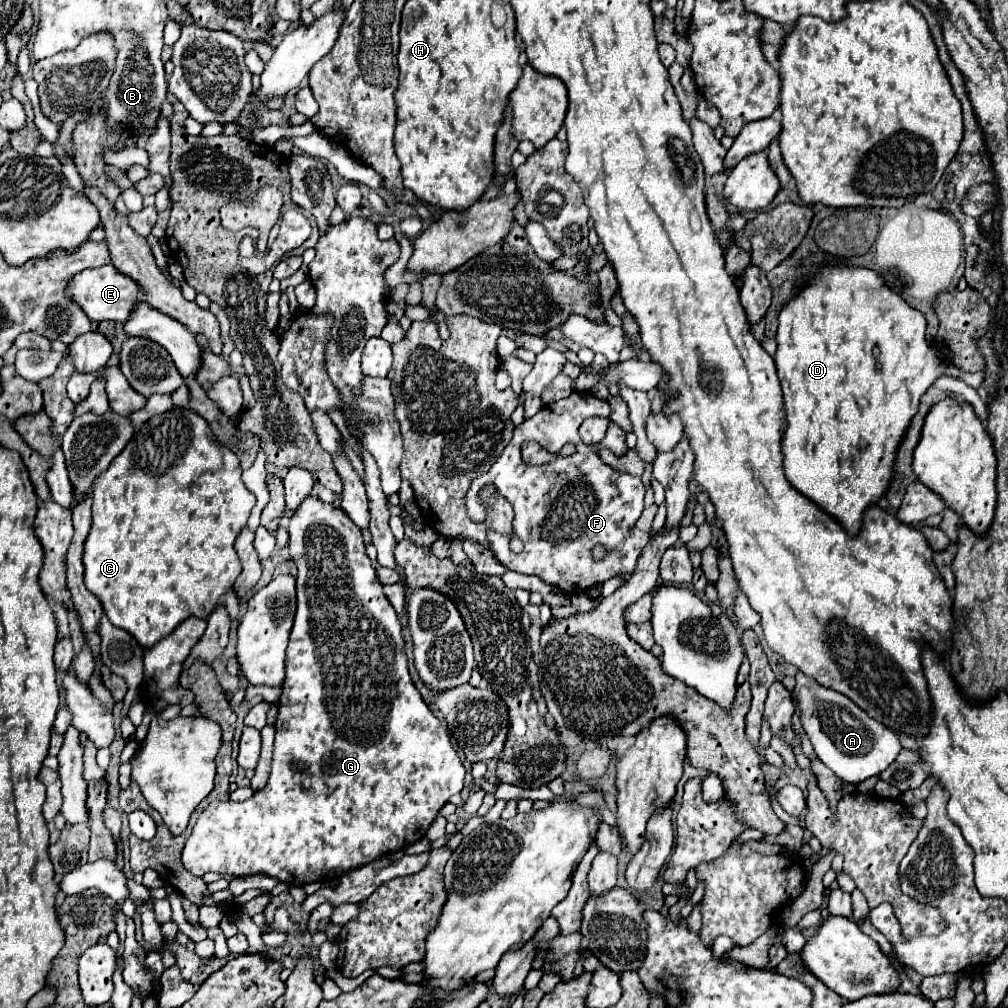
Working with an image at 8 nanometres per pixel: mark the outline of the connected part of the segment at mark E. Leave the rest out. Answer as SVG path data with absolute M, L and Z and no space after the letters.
M112 264L100 266L100 268L88 268L80 274L76 274L68 286L68 294L82 310L88 314L90 320L112 320L112 322L126 322L130 318L130 312L140 302L140 286L126 274L118 272Z

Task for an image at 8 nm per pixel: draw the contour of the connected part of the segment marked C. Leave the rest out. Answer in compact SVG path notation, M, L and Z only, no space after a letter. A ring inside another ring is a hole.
M186 408L158 414L136 430L122 454L94 482L92 526L82 554L84 584L98 596L114 626L134 636L140 646L150 648L190 616L208 620L220 596L232 588L242 572L234 540L246 526L254 504L254 494L242 482L240 460L216 442L202 416Z

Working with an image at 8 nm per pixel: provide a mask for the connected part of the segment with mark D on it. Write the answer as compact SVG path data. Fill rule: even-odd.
M822 268L820 274L816 274L814 278L810 278L810 282L798 290L798 294L794 296L794 300L790 300L780 316L778 316L778 334L776 334L776 342L778 342L778 350L776 350L776 370L778 370L778 378L782 384L782 392L784 392L784 406L786 406L786 434L782 440L782 452L784 452L784 470L786 470L786 478L792 486L796 486L798 492L806 494L806 498L810 498L812 502L816 502L822 510L826 510L826 514L830 514L832 518L836 518L844 530L854 536L860 532L862 528L862 514L878 504L878 500L888 492L890 488L890 480L894 476L894 464L896 464L896 452L898 446L912 422L912 418L918 412L918 402L920 396L930 388L932 382L940 376L940 374L948 374L964 381L974 389L981 386L984 380L984 372L975 373L964 372L951 364L951 370L948 370L948 362L944 355L932 348L925 338L926 319L918 310L910 308L902 296L898 292L892 292L892 288L888 284L884 284L884 278L874 272L874 270L866 270L866 268L850 268L850 270L834 270L834 268Z

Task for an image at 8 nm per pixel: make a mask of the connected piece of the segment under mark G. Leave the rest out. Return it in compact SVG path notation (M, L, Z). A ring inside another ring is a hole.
M310 496L306 498L306 502L302 502L294 518L290 518L288 532L290 532L290 558L298 566L298 576L296 576L298 610L290 634L290 644L286 650L286 678L282 684L282 696L278 700L278 720L274 724L276 744L274 744L272 774L268 786L256 792L250 800L212 802L200 814L198 822L192 828L190 838L186 840L186 848L182 850L182 866L194 876L204 876L206 872L230 874L238 878L252 874L266 874L290 886L304 886L308 882L326 882L332 878L340 878L342 874L346 874L346 870L364 866L380 856L388 856L390 852L404 850L406 846L420 840L426 834L428 826L434 822L434 818L438 816L440 808L448 802L448 798L464 788L466 770L460 762L460 756L452 748L448 730L438 722L438 718L432 714L432 710L426 706L420 692L412 684L404 652L402 624L382 592L382 584L376 578L370 558L364 554L364 540L358 526L354 526L354 522L346 518L344 510L338 510L330 504L322 504L316 496ZM294 762L304 762L308 768L304 772L298 772Z

